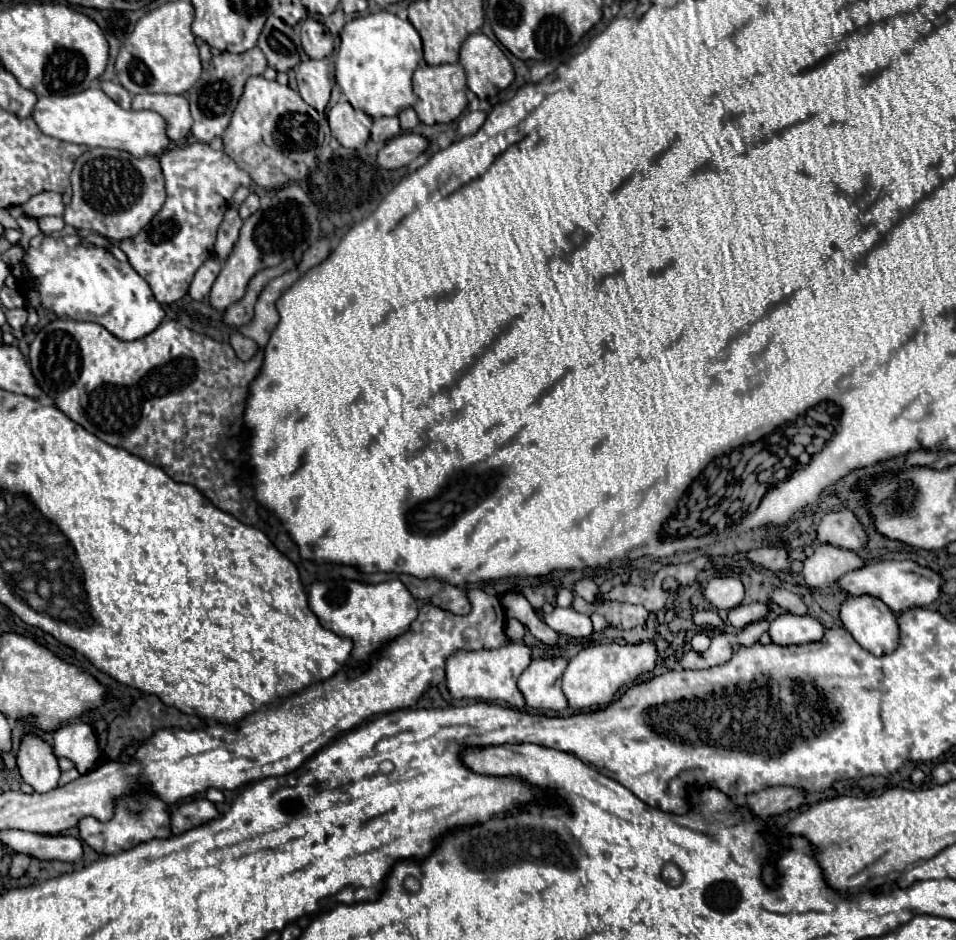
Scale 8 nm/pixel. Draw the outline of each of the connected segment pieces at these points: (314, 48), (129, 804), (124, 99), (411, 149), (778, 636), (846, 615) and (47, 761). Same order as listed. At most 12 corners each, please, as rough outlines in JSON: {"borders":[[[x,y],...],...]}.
{"borders":[[[323,23],[301,25],[301,45],[311,59],[333,51],[333,35]],[[147,791],[119,799],[107,823],[79,821],[97,853],[171,835],[167,805]],[[103,81],[103,89],[123,109],[131,107],[131,93],[115,81]],[[403,133],[377,153],[383,169],[409,165],[427,149],[427,139]],[[779,615],[769,637],[777,645],[813,643],[823,625],[813,617]],[[849,597],[841,621],[873,655],[899,643],[897,615],[877,597]],[[25,735],[17,767],[37,793],[57,787],[53,749],[37,735]]]}

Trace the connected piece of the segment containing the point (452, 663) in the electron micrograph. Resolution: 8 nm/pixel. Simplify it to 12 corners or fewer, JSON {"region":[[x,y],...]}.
{"region":[[527,645],[457,651],[447,659],[453,699],[525,711],[517,679]]}

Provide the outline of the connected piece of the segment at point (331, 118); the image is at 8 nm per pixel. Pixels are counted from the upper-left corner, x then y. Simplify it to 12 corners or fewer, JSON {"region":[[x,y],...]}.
{"region":[[347,101],[327,114],[331,135],[347,149],[367,143],[369,129]]}

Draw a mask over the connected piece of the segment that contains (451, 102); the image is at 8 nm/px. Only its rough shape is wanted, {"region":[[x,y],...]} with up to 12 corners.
{"region":[[459,63],[413,73],[417,117],[451,123],[467,107]]}

